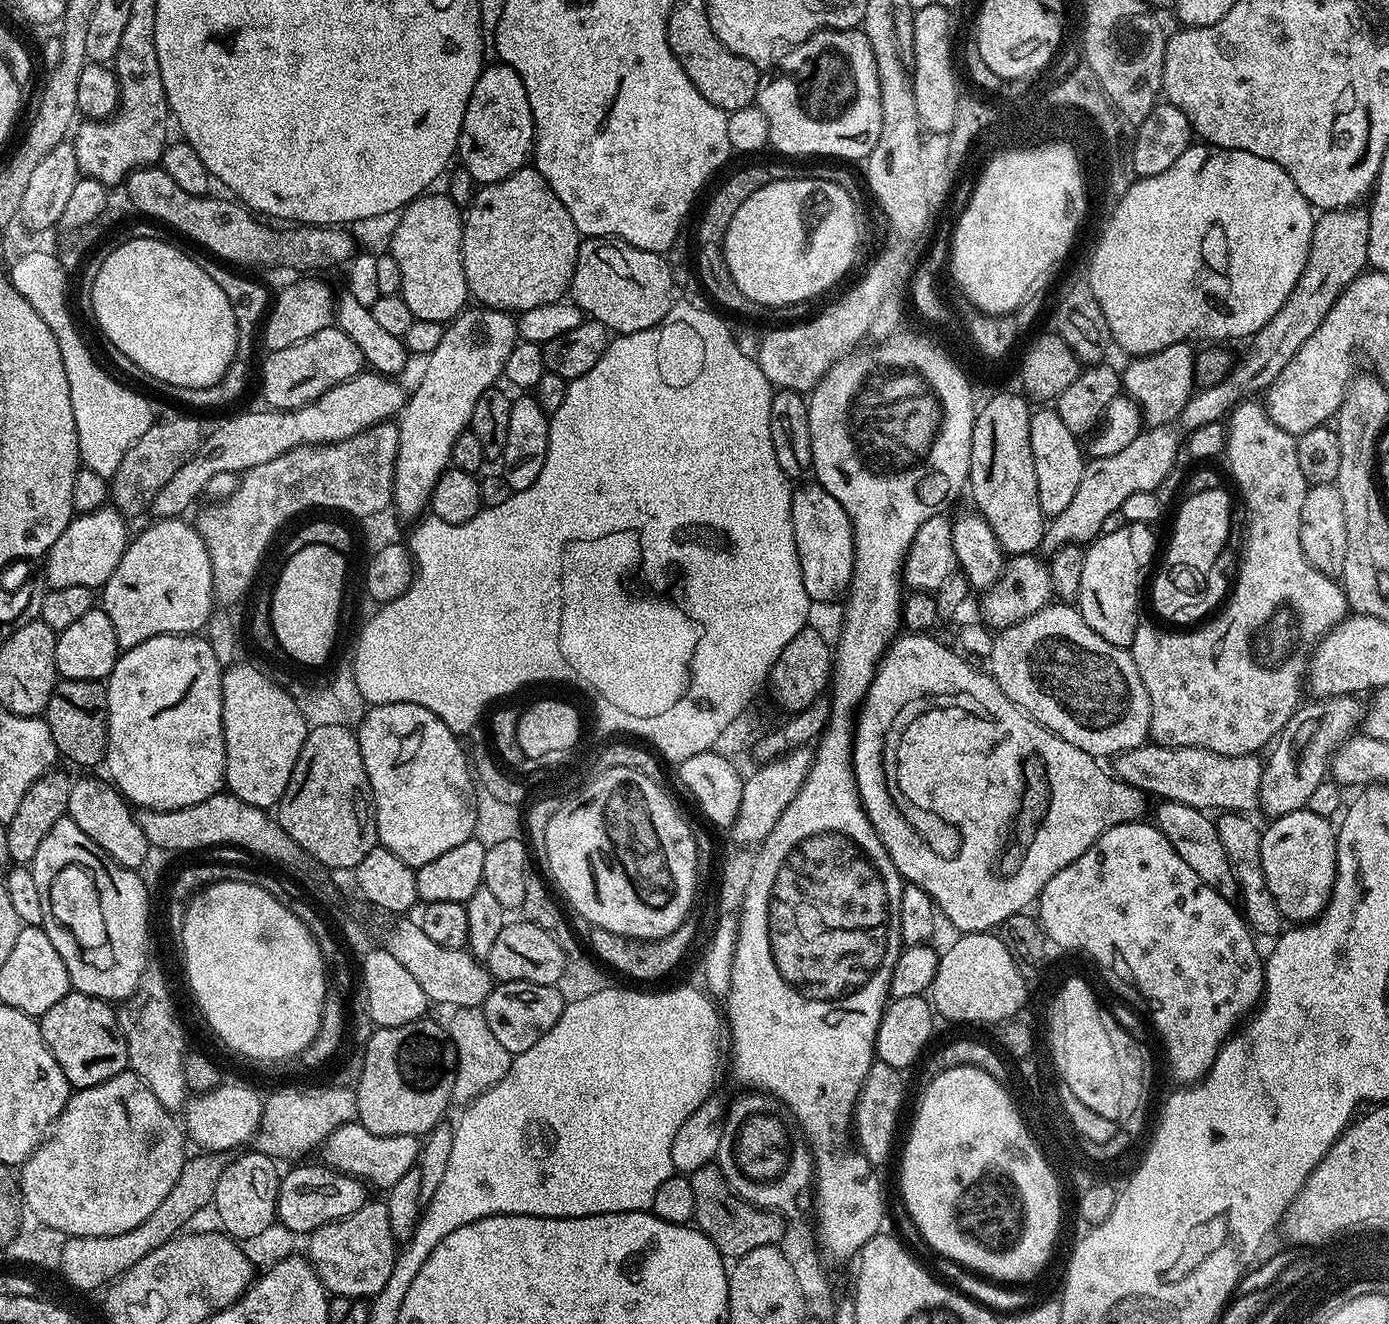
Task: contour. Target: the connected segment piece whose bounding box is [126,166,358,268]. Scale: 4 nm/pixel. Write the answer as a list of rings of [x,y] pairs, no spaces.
[[[149,166],[140,169],[139,172],[133,172],[126,181],[126,189],[127,188],[128,196],[132,199],[133,206],[144,215],[141,217],[151,218],[161,225],[163,225],[162,223],[169,224],[174,231],[181,232],[184,236],[189,236],[196,244],[201,244],[201,246],[204,247],[203,251],[205,253],[211,254],[213,257],[219,258],[221,261],[227,262],[232,266],[240,266],[236,264],[285,264],[288,268],[312,268],[315,264],[340,264],[340,266],[344,266],[347,265],[348,261],[351,260],[358,251],[357,242],[353,239],[351,231],[343,230],[338,226],[280,226],[280,229],[271,228],[270,225],[263,224],[263,222],[268,222],[261,219],[259,215],[253,214],[245,205],[237,202],[235,199],[227,198],[228,200],[219,200],[215,194],[209,194],[207,196],[191,196],[190,194],[186,194],[186,190],[182,190],[182,186],[178,186],[178,182],[174,182],[174,178],[170,178],[170,174],[166,174],[163,166]]]

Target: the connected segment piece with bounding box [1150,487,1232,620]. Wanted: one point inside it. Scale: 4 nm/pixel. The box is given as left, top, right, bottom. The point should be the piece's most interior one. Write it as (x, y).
(1202, 523)

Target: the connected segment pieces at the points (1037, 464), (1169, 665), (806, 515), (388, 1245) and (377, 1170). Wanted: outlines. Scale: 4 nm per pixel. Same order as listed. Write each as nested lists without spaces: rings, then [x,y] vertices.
[[[1040,406],[1032,412],[1030,422],[1030,450],[1034,454],[1034,474],[1038,474],[1038,506],[1042,506],[1045,517],[1062,514],[1066,505],[1074,499],[1078,482],[1086,463],[1081,441],[1058,418],[1055,407]]]
[[[1249,398],[1240,401],[1226,417],[1226,439],[1224,441],[1223,455],[1228,456],[1228,468],[1244,495],[1244,504],[1248,507],[1248,541],[1244,544],[1244,561],[1240,564],[1240,573],[1236,576],[1236,585],[1232,588],[1232,597],[1228,605],[1213,618],[1209,624],[1196,628],[1193,632],[1163,632],[1160,628],[1148,622],[1141,623],[1140,629],[1134,634],[1134,642],[1130,649],[1134,658],[1134,666],[1138,666],[1138,674],[1142,674],[1142,686],[1146,686],[1146,694],[1150,694],[1150,740],[1153,744],[1174,746],[1175,748],[1205,748],[1214,750],[1214,754],[1227,756],[1250,756],[1259,753],[1259,748],[1267,749],[1276,737],[1290,722],[1290,718],[1301,707],[1300,691],[1306,688],[1308,662],[1312,659],[1312,652],[1317,642],[1323,638],[1335,624],[1344,621],[1349,615],[1348,599],[1344,593],[1339,579],[1322,574],[1306,558],[1300,541],[1300,523],[1302,522],[1302,502],[1306,498],[1310,487],[1308,480],[1298,466],[1298,446],[1296,437],[1291,436],[1282,426],[1278,426],[1270,418],[1267,407],[1259,404],[1259,399]]]
[[[809,482],[795,489],[792,493],[792,529],[794,530],[794,546],[798,550],[798,562],[802,570],[802,586],[806,590],[809,600],[817,605],[828,604],[845,595],[852,587],[852,571],[856,561],[856,547],[854,546],[854,530],[846,510],[821,484]]]
[[[369,1202],[354,1214],[331,1220],[307,1237],[307,1259],[316,1269],[318,1278],[332,1296],[371,1298],[386,1286],[390,1270],[394,1270],[398,1241],[390,1230],[387,1203]]]
[[[359,1122],[343,1124],[328,1135],[322,1145],[323,1163],[347,1176],[357,1176],[373,1189],[387,1190],[417,1167],[420,1158],[421,1141],[415,1136],[379,1136],[370,1134]]]

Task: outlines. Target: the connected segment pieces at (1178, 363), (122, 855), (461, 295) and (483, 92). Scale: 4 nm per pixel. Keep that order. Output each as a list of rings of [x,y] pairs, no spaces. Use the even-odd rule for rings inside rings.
[[[1191,343],[1175,344],[1149,356],[1129,359],[1129,364],[1122,368],[1123,391],[1139,408],[1143,423],[1148,428],[1163,428],[1179,417],[1196,388],[1195,358],[1196,352]]]
[[[92,774],[85,776],[88,776],[85,780],[77,779],[72,785],[66,815],[80,827],[86,838],[98,842],[98,846],[102,846],[102,850],[106,850],[106,854],[110,854],[114,862],[124,868],[140,869],[150,845],[134,815],[133,805],[129,804],[119,788],[107,779],[95,780]]]
[[[447,194],[432,195],[419,196],[401,211],[400,221],[397,229],[394,230],[390,255],[394,258],[394,262],[398,262],[398,270],[402,270],[402,286],[399,295],[404,297],[406,306],[410,306],[410,314],[418,320],[444,324],[455,320],[461,312],[465,311],[467,304],[464,303],[469,303],[470,300],[464,263],[460,253],[464,233],[464,216],[461,205],[454,203]]]
[[[492,63],[480,73],[474,94],[470,94],[458,149],[459,163],[480,186],[498,182],[525,167],[533,155],[536,138],[530,98],[526,98],[522,78],[509,64]]]

